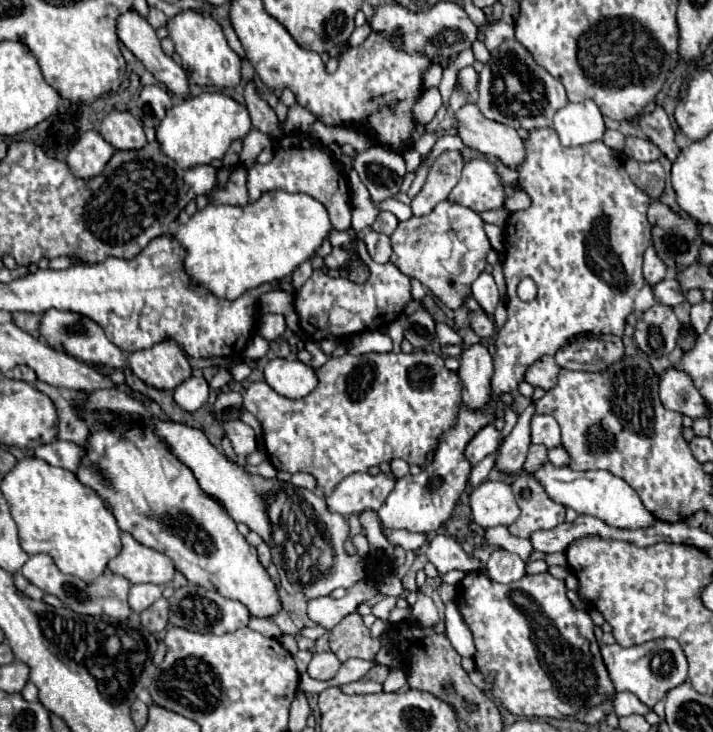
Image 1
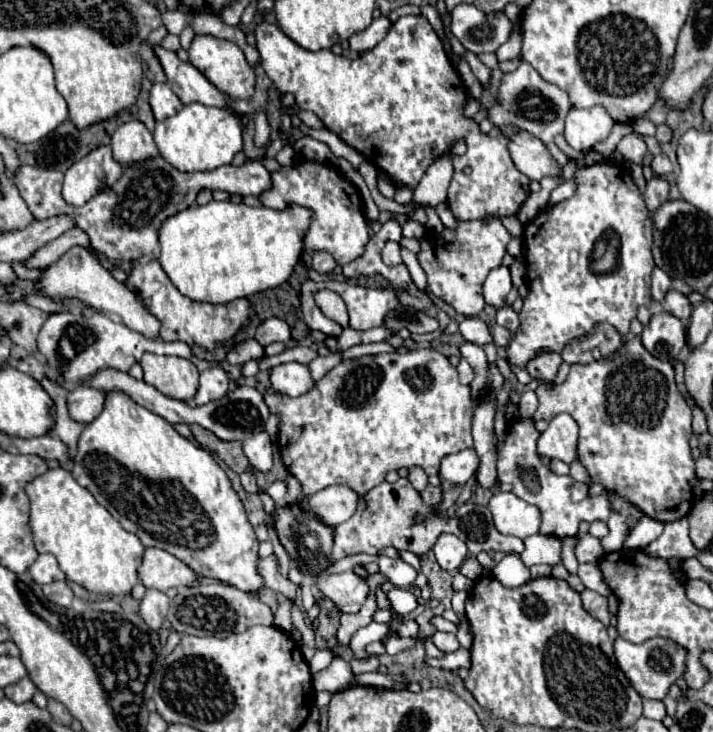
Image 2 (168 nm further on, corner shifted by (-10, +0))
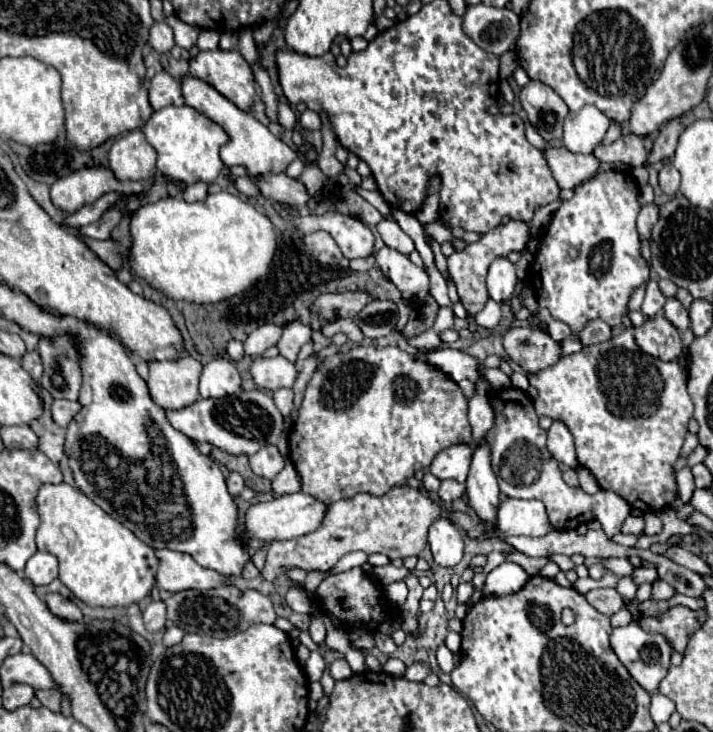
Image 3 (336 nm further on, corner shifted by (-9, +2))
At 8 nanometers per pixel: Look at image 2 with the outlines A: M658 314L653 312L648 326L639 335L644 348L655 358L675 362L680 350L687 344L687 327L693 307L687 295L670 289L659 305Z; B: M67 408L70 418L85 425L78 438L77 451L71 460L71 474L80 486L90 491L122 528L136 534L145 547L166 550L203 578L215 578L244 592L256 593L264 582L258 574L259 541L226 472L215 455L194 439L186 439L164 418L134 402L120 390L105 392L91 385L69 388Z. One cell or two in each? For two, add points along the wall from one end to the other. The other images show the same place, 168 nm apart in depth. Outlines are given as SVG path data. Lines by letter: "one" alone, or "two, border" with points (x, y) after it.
A: two, border (659, 309), (672, 313), (685, 328)
B: two, border (105, 393), (100, 411), (85, 425)

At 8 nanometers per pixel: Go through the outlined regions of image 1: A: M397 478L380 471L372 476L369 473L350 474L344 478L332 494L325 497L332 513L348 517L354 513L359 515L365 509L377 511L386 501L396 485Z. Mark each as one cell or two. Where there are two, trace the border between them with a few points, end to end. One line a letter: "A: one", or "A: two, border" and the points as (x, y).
A: one

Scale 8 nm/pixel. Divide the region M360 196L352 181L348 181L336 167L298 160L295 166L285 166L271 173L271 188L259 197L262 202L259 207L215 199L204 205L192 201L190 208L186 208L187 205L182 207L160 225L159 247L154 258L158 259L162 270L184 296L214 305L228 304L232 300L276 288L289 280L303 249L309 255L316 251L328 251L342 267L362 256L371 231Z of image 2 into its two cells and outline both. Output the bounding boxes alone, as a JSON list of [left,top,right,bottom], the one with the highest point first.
[[259,161,371,266],[154,200,312,305]]

